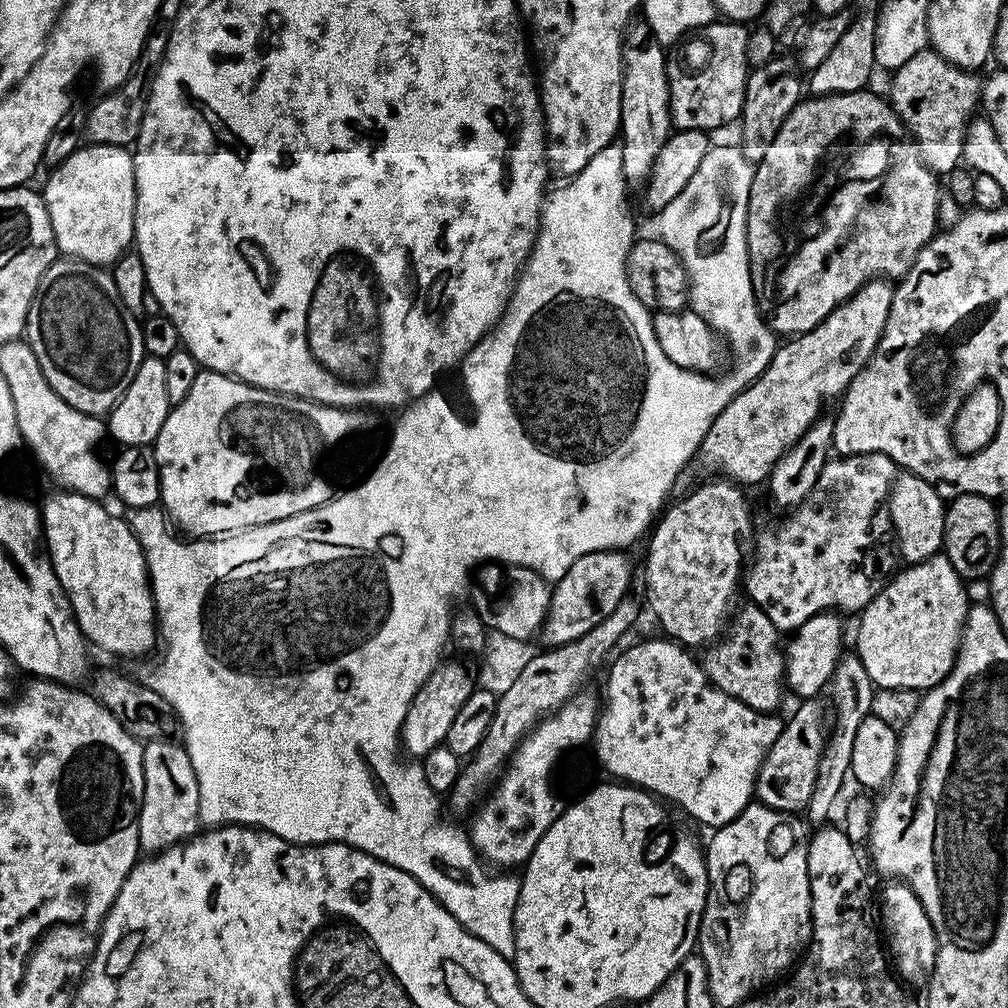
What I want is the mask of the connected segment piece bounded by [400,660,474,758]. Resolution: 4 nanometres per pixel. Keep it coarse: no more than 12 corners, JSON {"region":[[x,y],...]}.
{"region":[[437,664],[400,727],[403,751],[430,754],[447,741],[473,673]]}

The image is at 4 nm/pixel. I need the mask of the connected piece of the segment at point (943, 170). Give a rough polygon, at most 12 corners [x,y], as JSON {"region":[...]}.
{"region":[[931,47],[892,80],[892,109],[937,174],[961,163],[975,71]]}

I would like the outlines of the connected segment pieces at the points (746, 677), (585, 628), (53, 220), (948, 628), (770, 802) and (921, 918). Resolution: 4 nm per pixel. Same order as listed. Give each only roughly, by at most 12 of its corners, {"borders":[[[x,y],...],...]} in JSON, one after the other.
{"borders":[[[757,604],[731,617],[702,667],[759,712],[786,692],[782,634]],[[619,549],[575,560],[551,589],[545,649],[576,641],[629,593]],[[89,143],[42,195],[65,257],[111,266],[133,247],[128,148]],[[947,556],[901,567],[859,613],[876,688],[950,674],[970,607]],[[821,701],[781,727],[756,772],[755,799],[800,814],[828,741]],[[885,884],[878,916],[899,979],[927,985],[936,935],[910,885]]]}

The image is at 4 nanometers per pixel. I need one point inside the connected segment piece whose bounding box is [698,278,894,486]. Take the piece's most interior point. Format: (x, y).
(743, 444)

